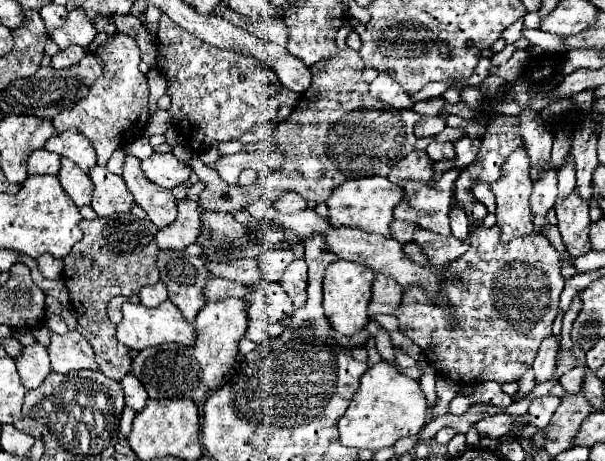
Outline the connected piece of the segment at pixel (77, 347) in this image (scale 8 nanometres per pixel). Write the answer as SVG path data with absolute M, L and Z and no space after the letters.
M50 331L48 355L50 355L54 373L96 369L94 351L92 351L90 343L78 331L66 331L64 335Z

